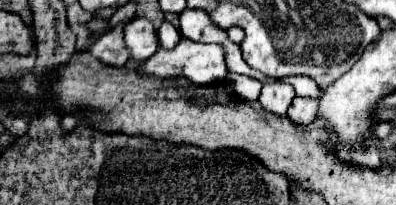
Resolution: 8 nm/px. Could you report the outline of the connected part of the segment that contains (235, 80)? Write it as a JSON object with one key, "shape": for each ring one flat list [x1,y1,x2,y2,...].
{"shape":[[231,72,226,74,224,81,233,86,238,97,248,101,257,100,257,92,262,88,262,83,258,80]]}

